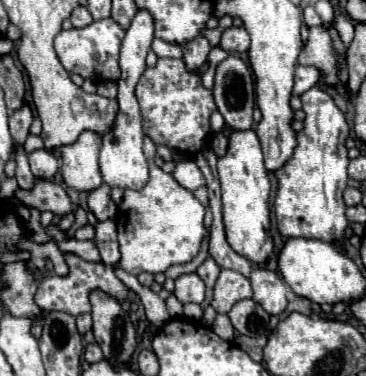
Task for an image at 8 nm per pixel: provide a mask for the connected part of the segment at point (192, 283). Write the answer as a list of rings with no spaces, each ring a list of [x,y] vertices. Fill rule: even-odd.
[[[184,274],[180,278],[176,278],[176,288],[174,288],[174,296],[182,302],[182,304],[202,304],[204,300],[204,282],[196,276],[196,274]]]

